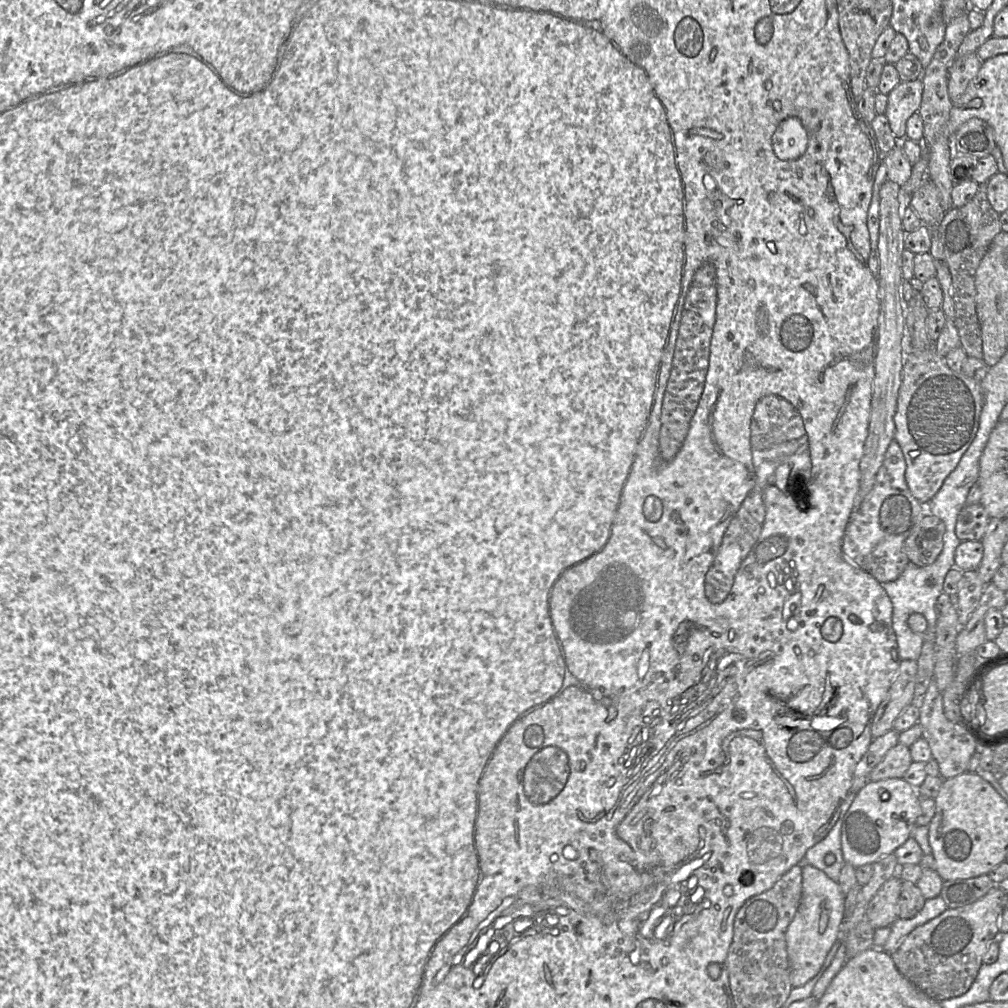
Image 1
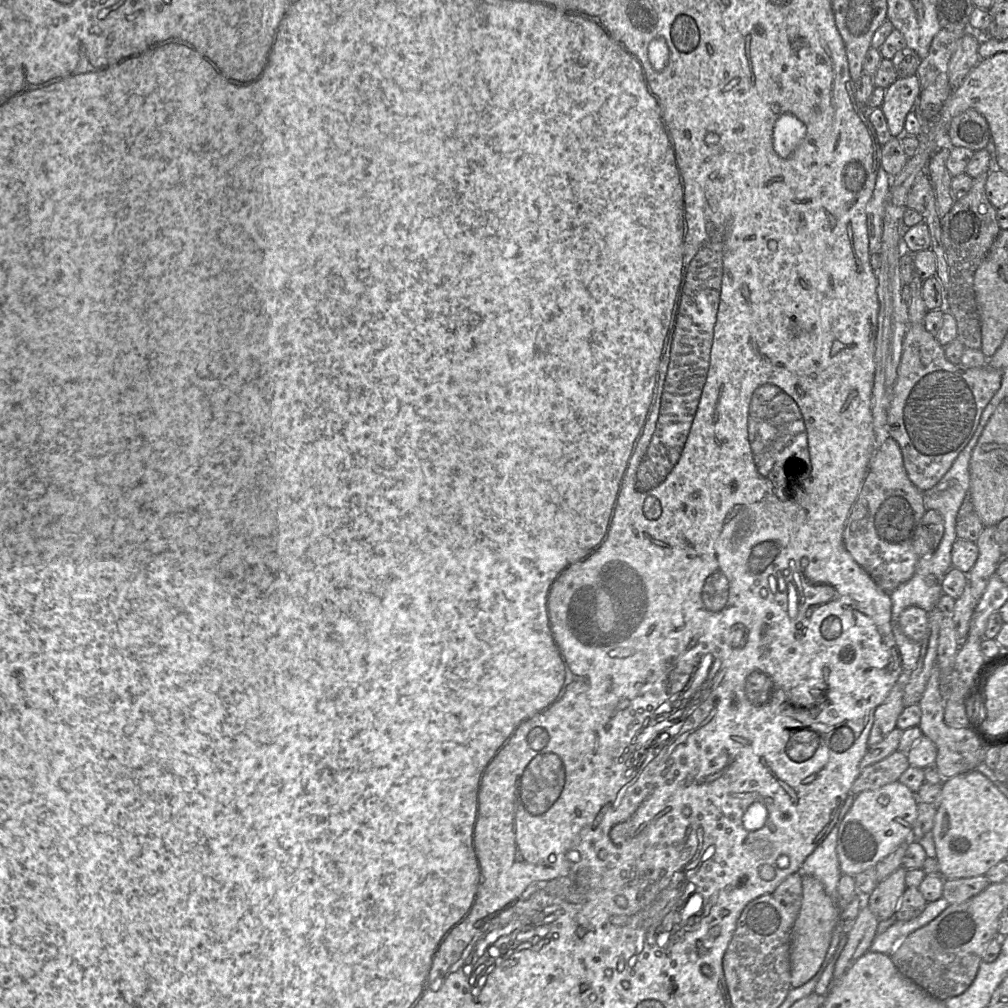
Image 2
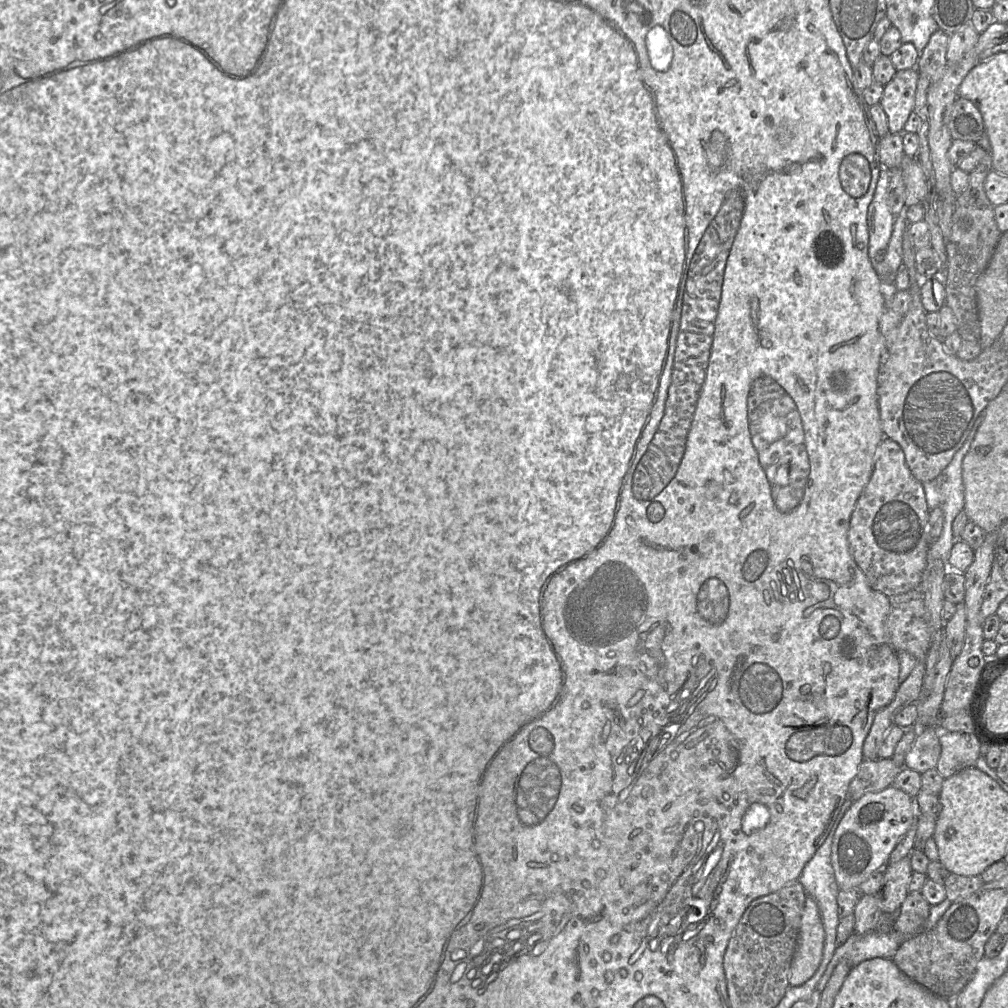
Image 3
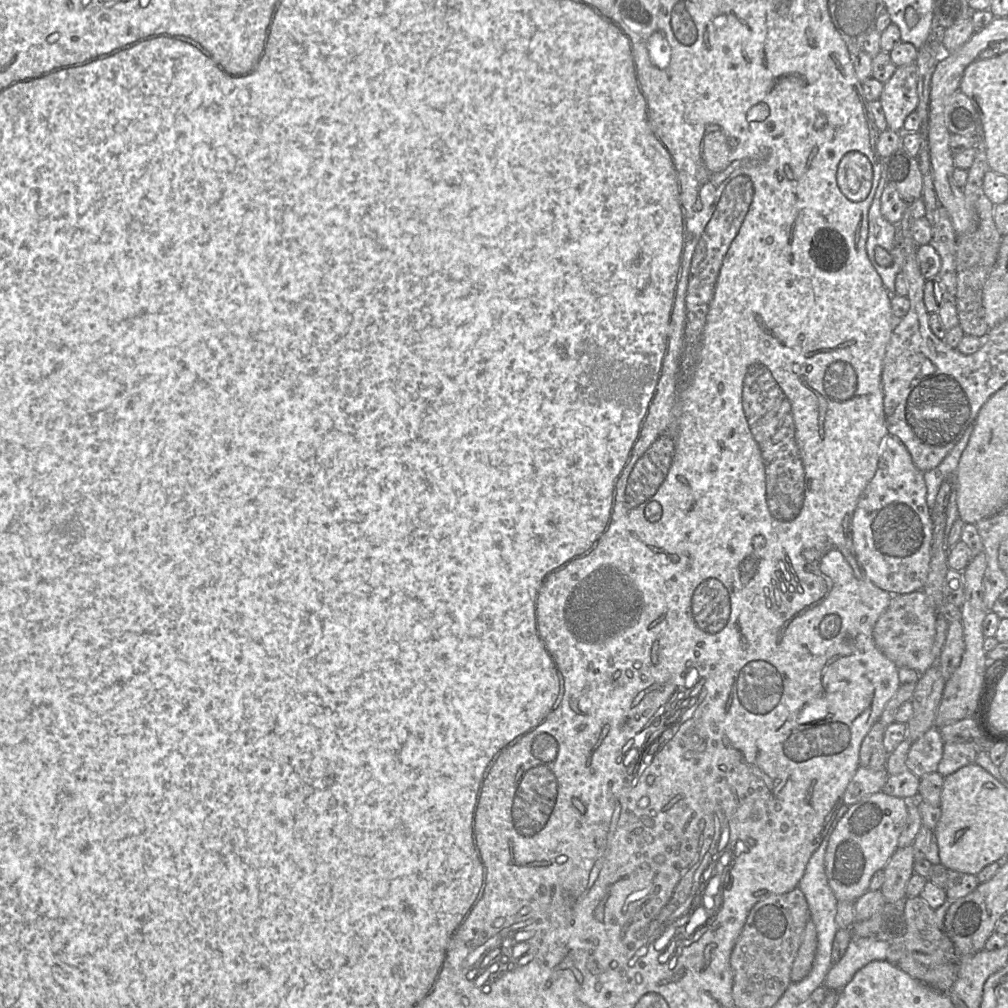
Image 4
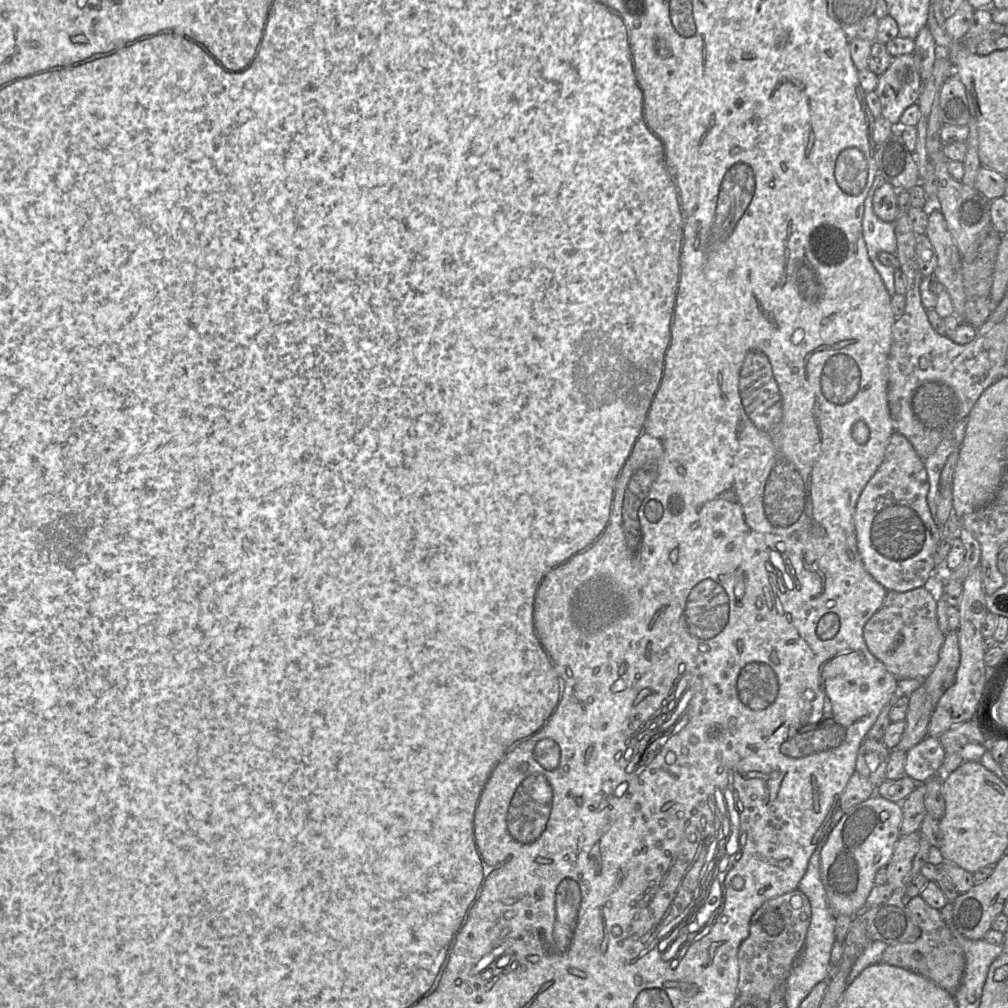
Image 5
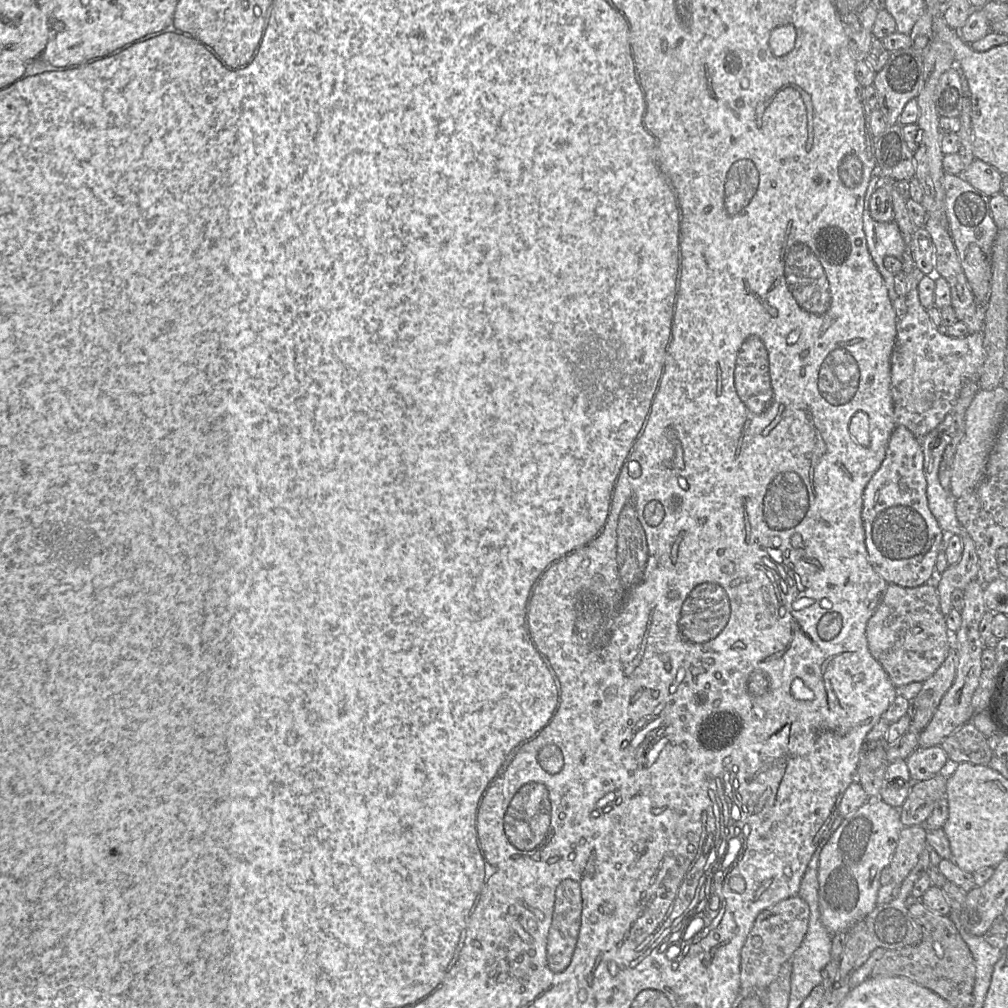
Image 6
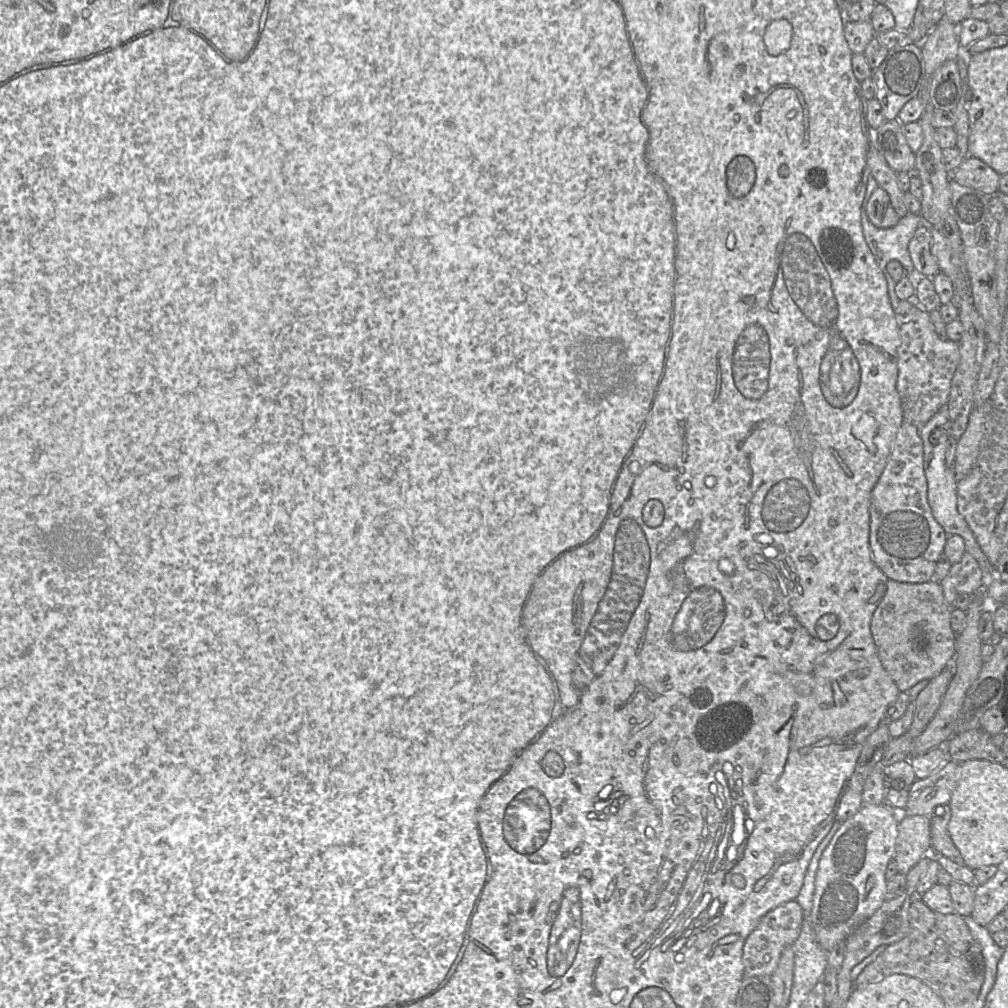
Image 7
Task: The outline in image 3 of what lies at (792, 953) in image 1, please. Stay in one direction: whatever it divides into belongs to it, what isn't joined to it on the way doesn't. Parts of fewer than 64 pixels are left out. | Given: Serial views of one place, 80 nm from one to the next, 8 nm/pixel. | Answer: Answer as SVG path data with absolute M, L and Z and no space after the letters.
M806 896L797 945L789 972L790 986L800 986L817 971L823 956L825 931L818 906Z

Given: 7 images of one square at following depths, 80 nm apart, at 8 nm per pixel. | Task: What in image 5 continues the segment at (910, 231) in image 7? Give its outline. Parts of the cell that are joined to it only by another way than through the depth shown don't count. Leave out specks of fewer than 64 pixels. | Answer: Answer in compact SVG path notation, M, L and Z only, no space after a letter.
M877 173L865 200L863 216L863 237L868 251L868 256L879 273L889 295L895 295L894 273L895 269L886 267L878 259L882 251L891 254L897 252L897 240L895 236L894 223L887 223L879 219L873 210L873 198L875 191L885 183L881 173Z

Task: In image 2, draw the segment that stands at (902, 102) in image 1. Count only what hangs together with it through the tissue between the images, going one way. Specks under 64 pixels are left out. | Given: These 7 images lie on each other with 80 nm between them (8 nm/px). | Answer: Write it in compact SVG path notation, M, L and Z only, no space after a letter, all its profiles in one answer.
M916 75L898 78L885 90L881 110L887 121L890 134L894 138L904 135L907 115L916 107L920 94L920 83Z

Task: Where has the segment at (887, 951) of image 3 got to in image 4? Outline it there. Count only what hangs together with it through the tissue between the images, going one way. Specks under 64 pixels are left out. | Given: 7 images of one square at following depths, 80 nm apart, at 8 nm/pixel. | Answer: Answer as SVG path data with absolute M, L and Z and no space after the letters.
M851 938L841 959L827 972L823 986L841 991L854 974L872 961L886 960L890 943L871 938Z

